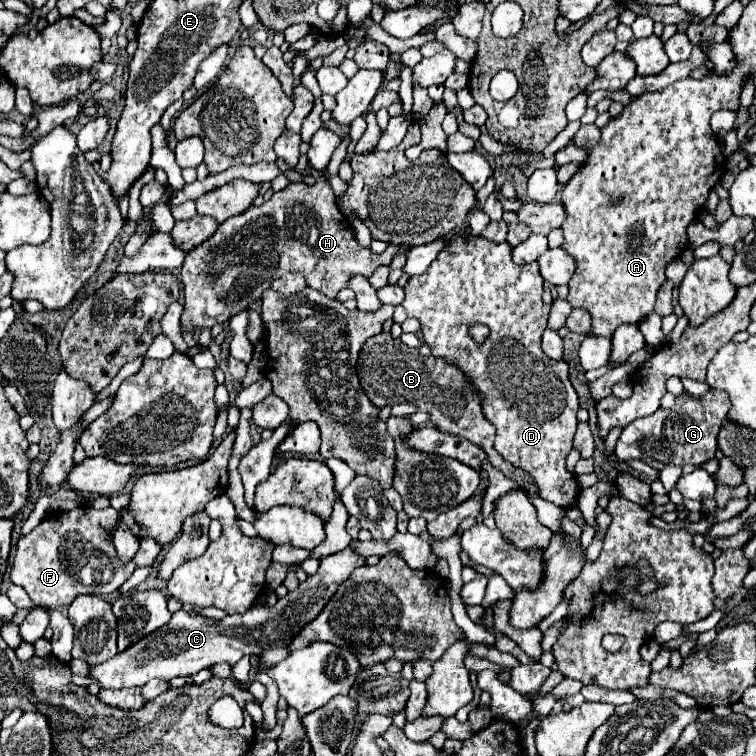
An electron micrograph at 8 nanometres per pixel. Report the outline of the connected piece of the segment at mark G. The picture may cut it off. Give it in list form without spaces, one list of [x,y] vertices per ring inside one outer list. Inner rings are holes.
[[[711,388],[701,398],[691,398],[687,396],[687,392],[683,392],[675,398],[675,406],[671,410],[659,408],[655,414],[639,418],[623,428],[615,446],[615,456],[619,460],[641,460],[655,470],[663,470],[669,464],[693,464],[695,468],[699,468],[705,460],[715,456],[717,432],[729,408],[731,402],[727,400],[727,392],[723,390]]]

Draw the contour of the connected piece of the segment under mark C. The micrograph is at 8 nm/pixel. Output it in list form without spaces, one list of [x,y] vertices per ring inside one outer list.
[[[345,548],[331,556],[321,558],[319,570],[313,576],[307,576],[293,592],[285,598],[279,598],[275,606],[255,604],[245,614],[227,614],[223,620],[211,620],[207,616],[195,616],[185,610],[179,610],[167,622],[167,628],[151,632],[145,640],[131,644],[131,648],[119,652],[103,664],[89,664],[89,678],[97,680],[99,688],[131,688],[143,686],[151,678],[171,680],[175,676],[191,676],[203,668],[209,668],[219,662],[235,664],[245,654],[261,656],[265,650],[287,646],[287,640],[293,640],[315,616],[325,608],[327,600],[335,594],[339,584],[343,584],[349,574],[363,566],[365,558],[353,548]]]

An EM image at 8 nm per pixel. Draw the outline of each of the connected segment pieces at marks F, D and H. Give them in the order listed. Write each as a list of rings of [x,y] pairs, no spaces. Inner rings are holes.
[[[81,506],[69,512],[59,512],[53,518],[45,518],[17,542],[11,566],[13,584],[25,588],[33,604],[43,608],[67,608],[79,594],[109,596],[117,592],[137,568],[133,560],[123,564],[117,558],[109,536],[117,518],[117,510],[95,510],[93,506]]]
[[[461,236],[451,238],[451,244],[437,256],[425,274],[413,276],[405,286],[403,308],[407,316],[417,318],[425,334],[425,342],[431,354],[457,366],[471,386],[481,396],[483,416],[497,428],[495,450],[511,466],[525,470],[539,488],[539,496],[561,508],[573,508],[579,496],[579,484],[575,474],[565,468],[565,458],[573,448],[573,436],[577,430],[579,400],[569,382],[567,364],[563,360],[551,360],[543,354],[539,340],[547,328],[549,306],[541,300],[543,278],[535,262],[517,266],[511,260],[511,246],[489,242],[481,236],[463,240]],[[471,324],[487,324],[491,328],[489,338],[483,346],[477,346],[469,336]]]
[[[319,178],[313,186],[291,182],[265,204],[221,222],[211,238],[187,252],[181,266],[185,292],[181,332],[229,322],[231,316],[251,306],[251,300],[259,298],[263,282],[271,282],[287,272],[303,272],[309,288],[335,300],[347,288],[349,276],[361,274],[371,278],[379,266],[389,266],[397,254],[407,252],[409,249],[393,244],[381,256],[361,248],[349,222],[339,212],[335,194],[325,178]]]

